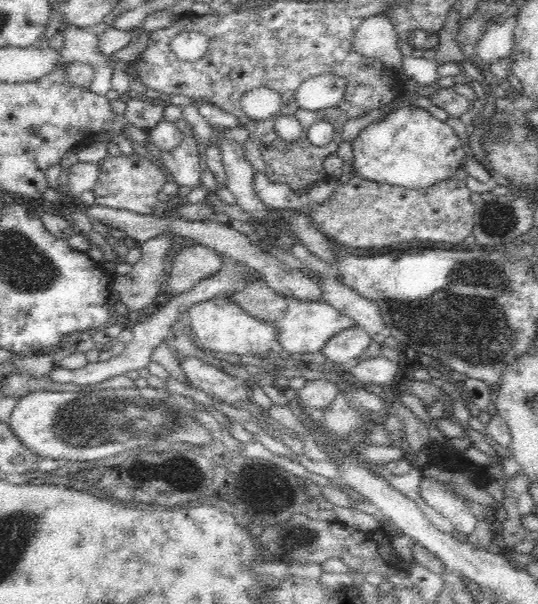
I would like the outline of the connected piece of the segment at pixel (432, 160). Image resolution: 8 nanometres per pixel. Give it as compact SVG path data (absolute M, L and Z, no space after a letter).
M408 105L388 112L382 120L366 126L351 142L353 163L350 167L356 169L358 176L363 179L380 182L392 186L402 185L404 188L428 188L440 180L455 178L456 170L463 166L466 148L462 146L460 138L453 129L434 116L426 108Z

